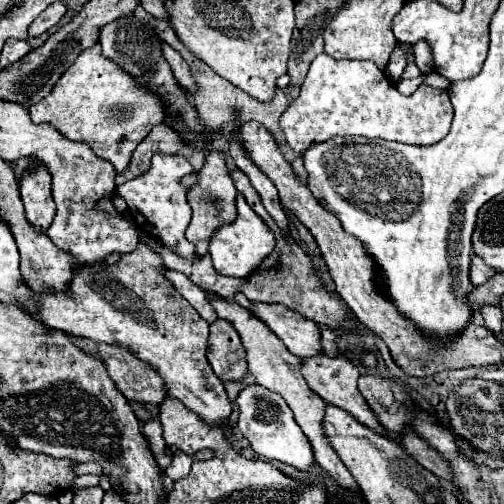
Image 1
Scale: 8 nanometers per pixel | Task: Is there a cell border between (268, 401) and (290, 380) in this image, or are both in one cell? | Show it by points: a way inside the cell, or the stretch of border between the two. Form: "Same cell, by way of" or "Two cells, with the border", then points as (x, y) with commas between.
Two cells, with the border (257, 383), (276, 392), (287, 402), (289, 408), (293, 411), (297, 424), (299, 424), (301, 430), (303, 430), (311, 443), (316, 463)

